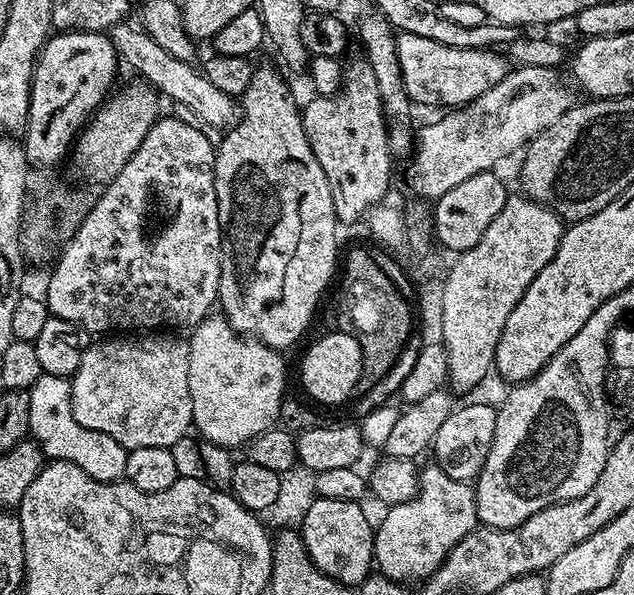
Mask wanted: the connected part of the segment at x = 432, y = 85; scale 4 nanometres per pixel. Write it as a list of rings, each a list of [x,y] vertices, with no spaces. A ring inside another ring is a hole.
[[[398,33],[395,37],[397,58],[401,66],[401,78],[405,94],[412,105],[444,104],[444,109],[458,110],[471,104],[485,90],[493,90],[501,78],[513,71],[513,64],[502,51],[489,48],[462,48],[433,42],[433,38],[421,38],[421,34]]]

